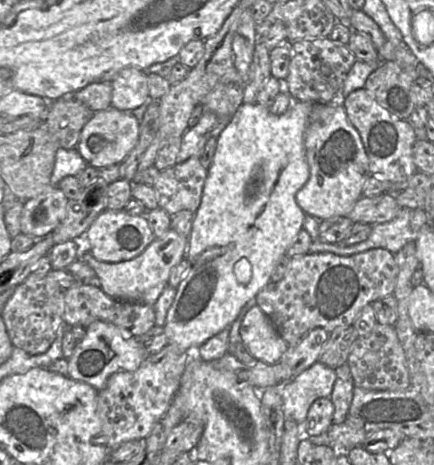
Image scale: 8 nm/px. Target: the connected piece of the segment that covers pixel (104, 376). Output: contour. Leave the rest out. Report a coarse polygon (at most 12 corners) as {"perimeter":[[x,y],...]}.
{"perimeter":[[111,323],[85,328],[68,376],[99,391],[148,355]]}

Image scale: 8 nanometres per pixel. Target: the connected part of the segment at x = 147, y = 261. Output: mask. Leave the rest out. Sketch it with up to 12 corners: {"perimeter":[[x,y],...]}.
{"perimeter":[[171,228],[132,260],[82,260],[110,298],[154,306],[188,238]]}

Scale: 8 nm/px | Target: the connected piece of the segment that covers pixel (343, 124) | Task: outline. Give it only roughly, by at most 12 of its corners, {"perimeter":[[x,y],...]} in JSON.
{"perimeter":[[315,103],[297,204],[347,216],[372,175],[343,104]]}

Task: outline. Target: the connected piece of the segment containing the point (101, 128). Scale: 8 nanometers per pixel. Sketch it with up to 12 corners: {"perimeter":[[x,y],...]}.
{"perimeter":[[112,106],[83,127],[77,151],[93,168],[119,165],[140,122]]}

